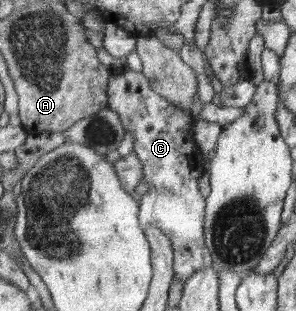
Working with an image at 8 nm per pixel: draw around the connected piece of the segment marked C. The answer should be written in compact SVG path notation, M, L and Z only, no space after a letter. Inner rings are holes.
M127 67L120 73L112 71L108 85L108 103L110 109L120 115L124 129L133 133L133 152L144 165L144 185L148 187L148 192L140 199L140 225L144 231L148 227L160 227L172 239L176 281L181 281L184 285L196 271L214 266L213 255L206 245L207 197L200 191L200 177L206 171L206 157L199 150L192 132L194 118L190 111L180 110L176 105L171 105L168 99L155 93L151 81L143 72L136 72Z

